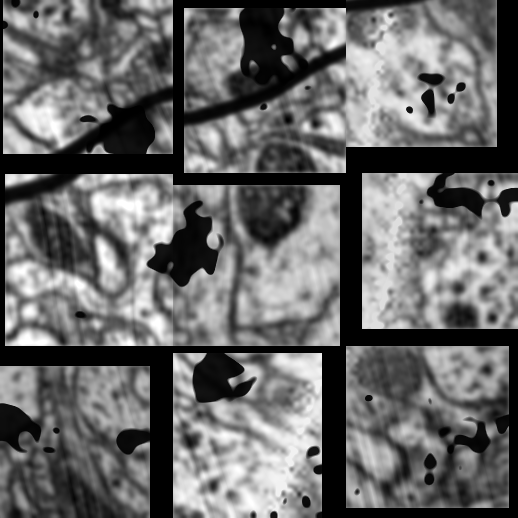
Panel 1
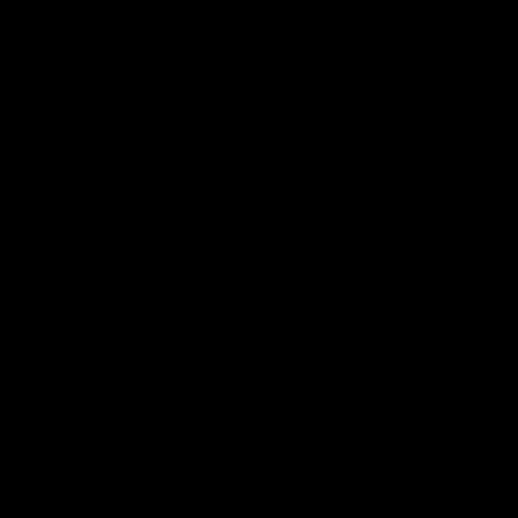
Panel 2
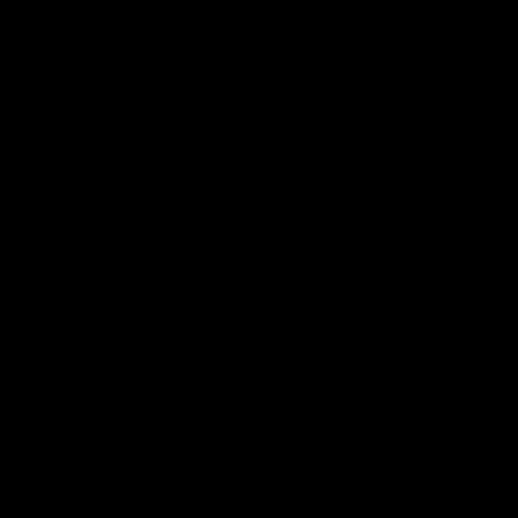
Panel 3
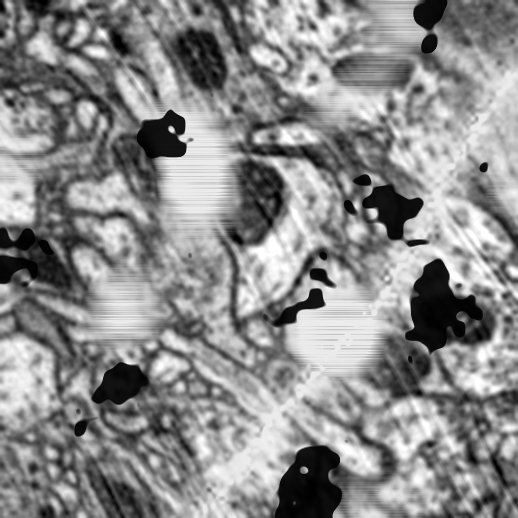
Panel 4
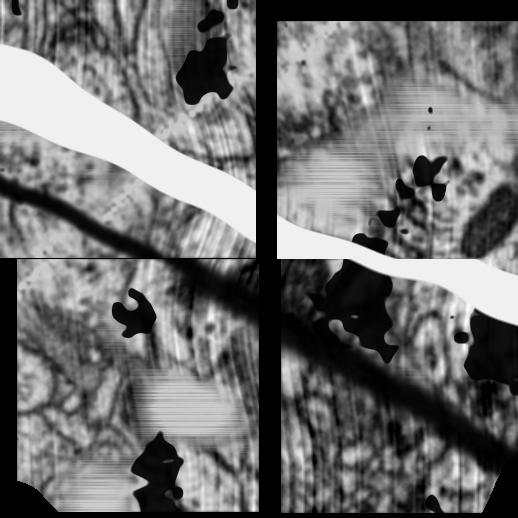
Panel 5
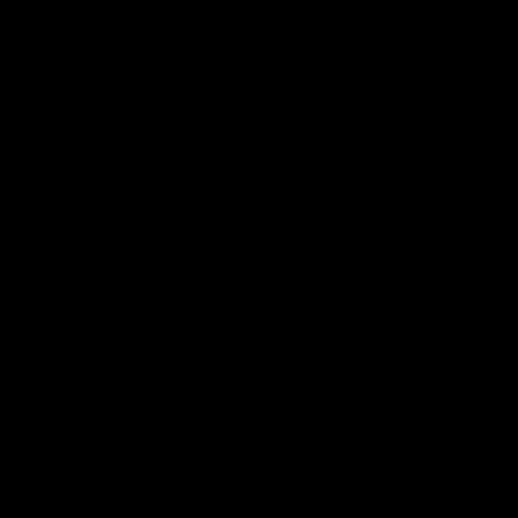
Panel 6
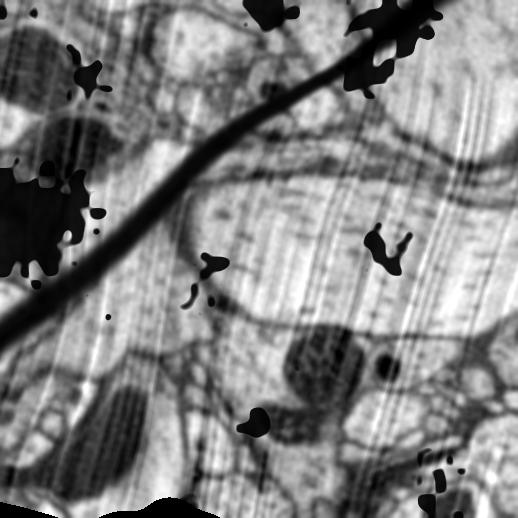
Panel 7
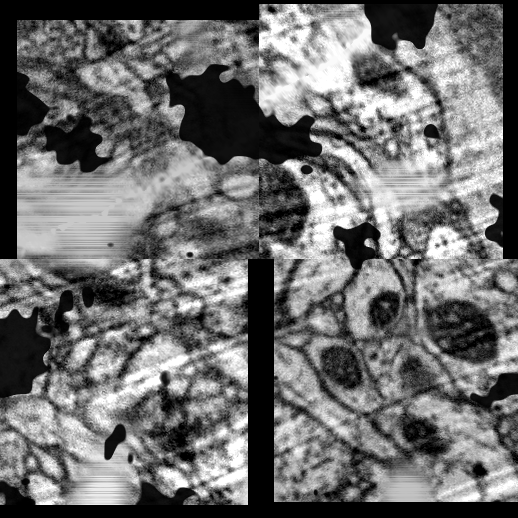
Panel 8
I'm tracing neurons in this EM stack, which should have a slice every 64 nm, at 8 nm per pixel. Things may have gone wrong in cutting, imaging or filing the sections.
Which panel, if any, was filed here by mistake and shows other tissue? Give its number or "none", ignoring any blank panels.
7

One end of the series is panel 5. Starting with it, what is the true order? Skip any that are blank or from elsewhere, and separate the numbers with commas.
5, 1, 4, 8

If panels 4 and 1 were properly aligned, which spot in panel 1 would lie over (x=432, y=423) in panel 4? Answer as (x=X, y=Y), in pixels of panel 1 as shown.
(x=422, y=426)

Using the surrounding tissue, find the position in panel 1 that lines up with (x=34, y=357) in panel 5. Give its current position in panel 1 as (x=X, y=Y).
(x=29, y=391)

